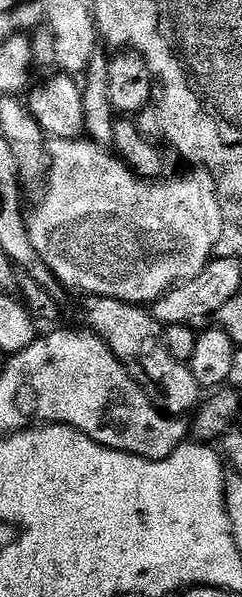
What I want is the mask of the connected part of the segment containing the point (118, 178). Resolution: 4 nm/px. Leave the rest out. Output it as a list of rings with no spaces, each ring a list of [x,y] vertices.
[[[53,139],[49,142],[50,168],[44,181],[46,194],[34,210],[29,210],[26,219],[36,255],[44,259],[52,275],[56,275],[67,290],[79,289],[82,295],[91,297],[115,297],[132,305],[153,303],[175,285],[196,279],[216,253],[216,225],[210,222],[209,207],[197,201],[197,183],[190,177],[140,177],[107,146],[106,150],[86,140]]]

